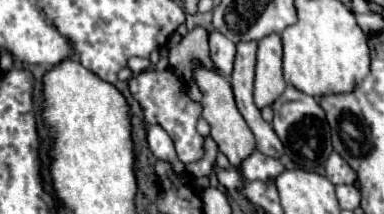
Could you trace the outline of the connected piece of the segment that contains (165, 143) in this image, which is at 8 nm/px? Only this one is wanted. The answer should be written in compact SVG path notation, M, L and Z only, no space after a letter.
M161 126L149 128L147 140L149 140L149 148L157 160L167 162L175 174L185 174L185 164L177 158L175 146L173 146L169 134L165 134L165 130L161 130Z

